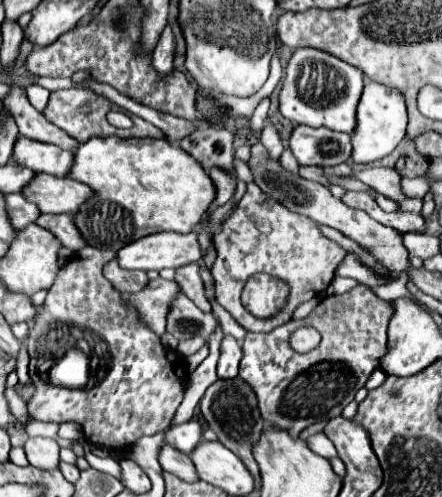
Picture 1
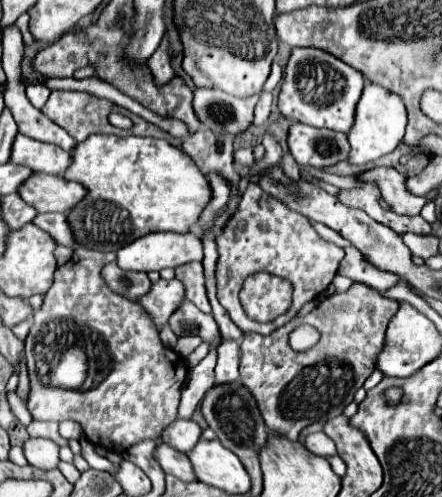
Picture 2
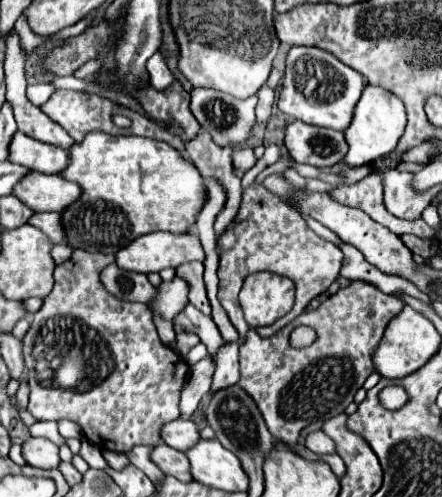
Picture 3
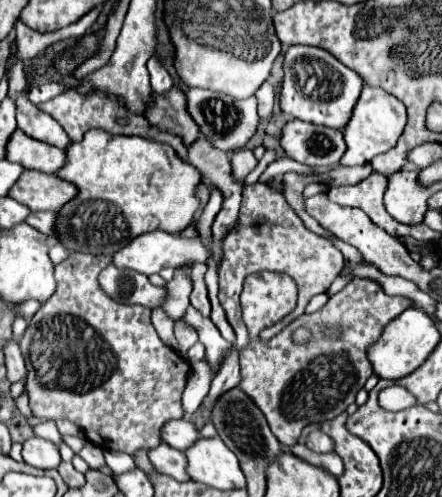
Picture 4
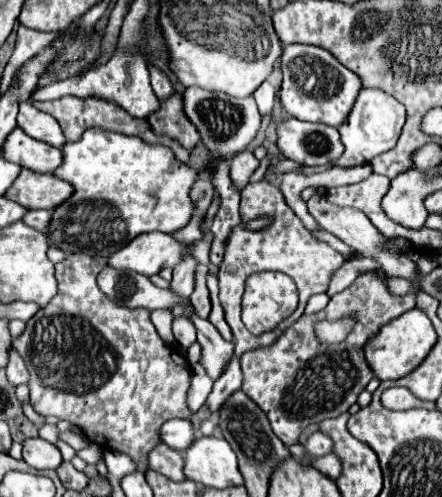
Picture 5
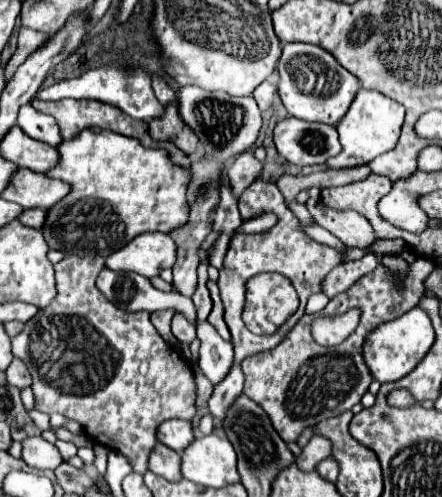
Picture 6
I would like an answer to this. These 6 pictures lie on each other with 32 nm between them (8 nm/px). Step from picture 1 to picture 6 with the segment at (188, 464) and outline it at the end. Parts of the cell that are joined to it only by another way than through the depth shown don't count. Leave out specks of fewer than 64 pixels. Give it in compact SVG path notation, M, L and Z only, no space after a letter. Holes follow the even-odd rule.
M156 444L148 456L148 470L166 480L180 480L180 454L164 444Z

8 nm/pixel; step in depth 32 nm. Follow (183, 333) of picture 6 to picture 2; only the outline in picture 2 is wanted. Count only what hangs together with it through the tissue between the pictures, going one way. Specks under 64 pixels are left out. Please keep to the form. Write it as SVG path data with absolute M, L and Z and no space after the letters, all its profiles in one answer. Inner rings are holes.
M180 336L178 338L178 344L176 344L176 352L180 356L188 356L198 344L202 344L200 336Z

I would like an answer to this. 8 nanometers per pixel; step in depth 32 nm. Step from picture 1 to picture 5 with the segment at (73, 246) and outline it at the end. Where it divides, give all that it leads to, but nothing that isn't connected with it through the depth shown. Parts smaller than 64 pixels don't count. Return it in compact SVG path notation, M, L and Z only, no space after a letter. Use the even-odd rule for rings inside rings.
M28 210L26 216L22 218L24 224L34 226L34 228L40 230L40 232L46 232L48 220L50 220L50 212L48 212L48 210Z

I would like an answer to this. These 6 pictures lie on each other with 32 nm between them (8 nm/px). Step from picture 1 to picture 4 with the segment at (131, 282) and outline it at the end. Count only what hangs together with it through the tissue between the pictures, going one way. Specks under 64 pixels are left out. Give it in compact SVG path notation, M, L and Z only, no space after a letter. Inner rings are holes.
M112 264L100 272L98 282L100 288L120 304L140 304L154 310L160 308L164 300L168 300L168 292L164 292L164 288L152 286L148 276L132 270L120 270Z

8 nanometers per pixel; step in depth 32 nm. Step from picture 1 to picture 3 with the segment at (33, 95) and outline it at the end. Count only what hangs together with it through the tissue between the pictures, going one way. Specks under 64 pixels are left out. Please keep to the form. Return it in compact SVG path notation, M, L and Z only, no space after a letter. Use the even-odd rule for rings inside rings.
M32 84L28 86L28 100L36 106L42 106L56 92L54 84Z

